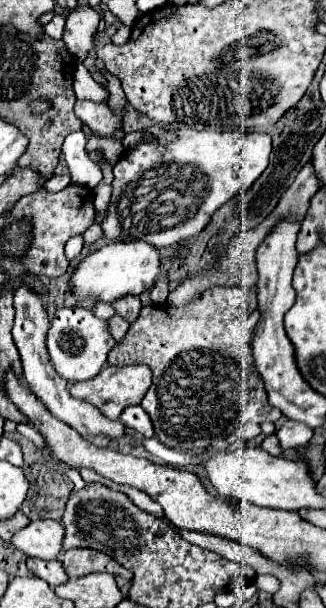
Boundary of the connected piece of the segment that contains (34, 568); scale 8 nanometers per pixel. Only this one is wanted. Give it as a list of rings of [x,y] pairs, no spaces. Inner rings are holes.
[[[28,558],[28,570],[34,576],[46,580],[52,588],[58,586],[58,584],[64,584],[68,580],[68,574],[64,572],[64,568],[58,560],[46,562],[46,560],[40,560],[40,558]]]

